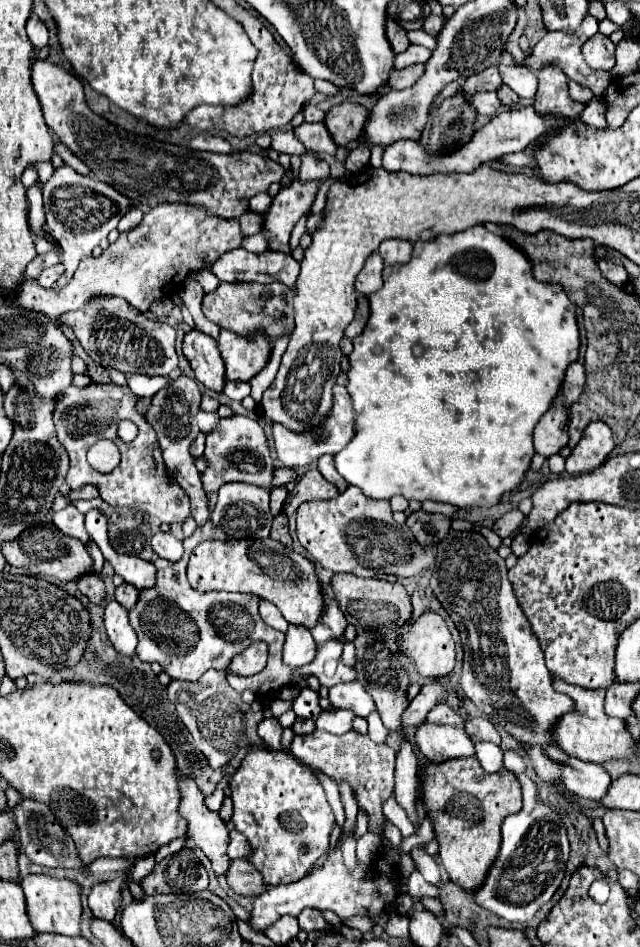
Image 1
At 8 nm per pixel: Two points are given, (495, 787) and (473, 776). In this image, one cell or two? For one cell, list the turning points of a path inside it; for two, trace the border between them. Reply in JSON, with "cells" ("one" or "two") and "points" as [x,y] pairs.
{"cells":"one","points":[[472,784]]}

